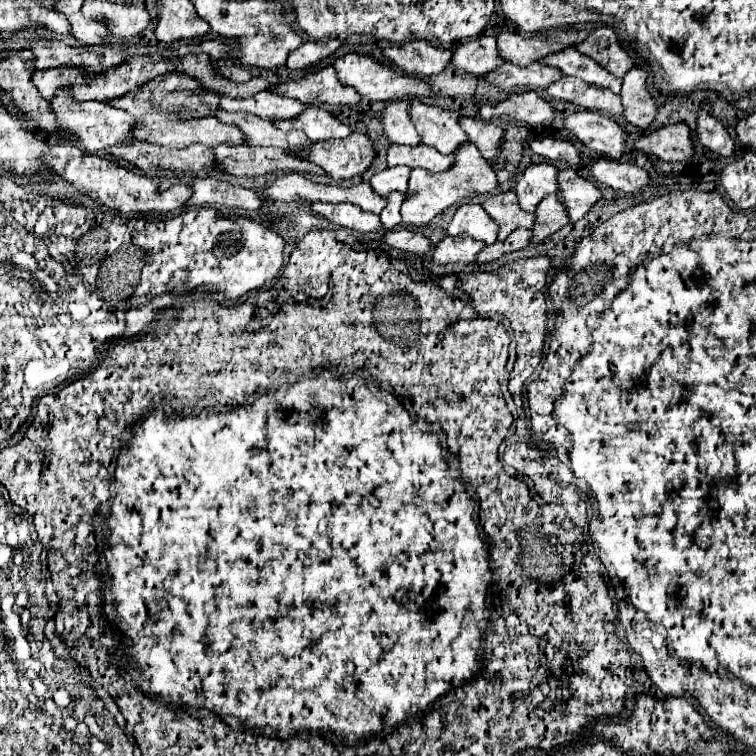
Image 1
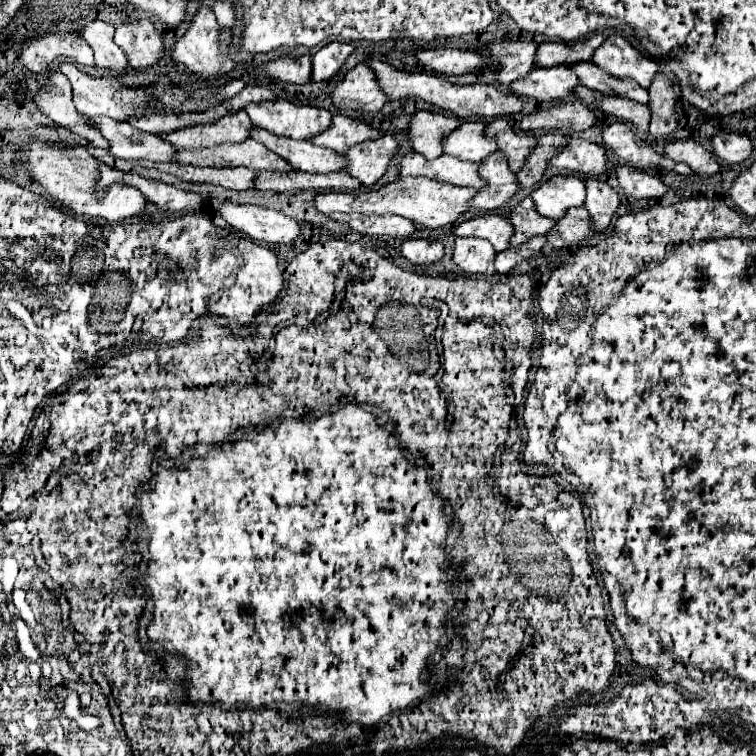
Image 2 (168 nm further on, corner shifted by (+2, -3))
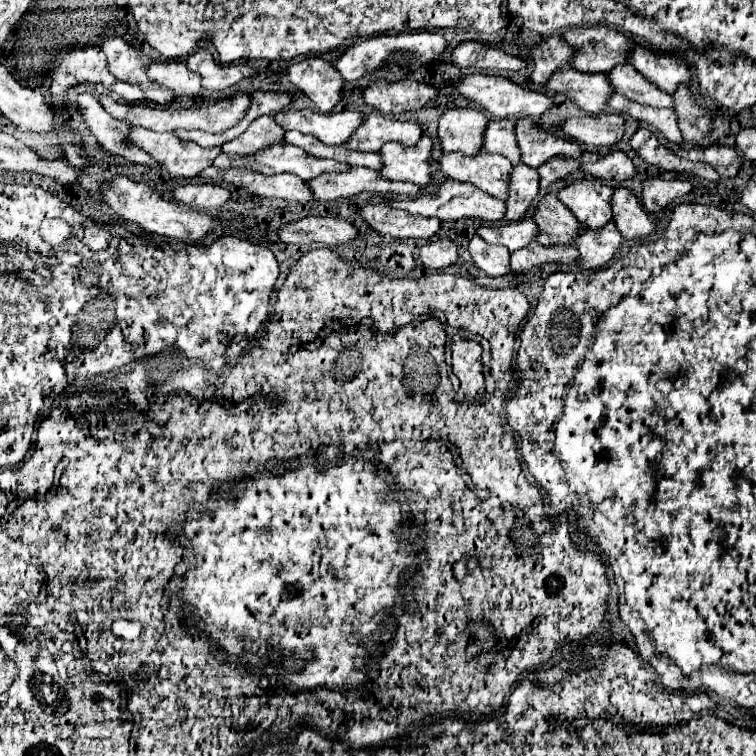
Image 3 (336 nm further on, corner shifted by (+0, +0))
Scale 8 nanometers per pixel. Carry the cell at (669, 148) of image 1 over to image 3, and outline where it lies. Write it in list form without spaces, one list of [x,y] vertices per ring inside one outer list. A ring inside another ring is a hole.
[[[693,146],[693,148],[681,148],[677,152],[681,158],[689,158],[689,160],[701,160],[711,164],[723,178],[733,178],[741,166],[741,154],[733,148],[725,148],[725,146]]]

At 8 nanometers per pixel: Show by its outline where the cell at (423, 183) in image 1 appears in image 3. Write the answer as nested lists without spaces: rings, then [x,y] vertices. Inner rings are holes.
[[[523,162],[513,166],[509,174],[509,196],[505,200],[505,220],[513,222],[523,218],[527,206],[539,192],[539,174]]]

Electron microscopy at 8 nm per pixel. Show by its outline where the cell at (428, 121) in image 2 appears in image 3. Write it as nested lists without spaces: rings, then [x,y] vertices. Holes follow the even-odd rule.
[[[451,108],[439,118],[437,138],[443,152],[479,154],[479,144],[483,140],[483,124],[487,118],[479,110],[471,108]]]

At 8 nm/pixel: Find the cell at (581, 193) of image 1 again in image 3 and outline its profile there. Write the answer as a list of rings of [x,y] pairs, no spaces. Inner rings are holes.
[[[615,188],[611,196],[613,220],[623,238],[643,238],[655,230],[655,224],[639,204],[637,196],[627,188]]]

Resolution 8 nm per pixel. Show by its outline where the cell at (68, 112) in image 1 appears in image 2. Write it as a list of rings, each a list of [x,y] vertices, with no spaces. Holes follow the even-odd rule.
[[[91,119],[95,121],[95,127],[107,137],[109,151],[117,159],[149,159],[149,161],[161,161],[161,163],[175,163],[177,149],[157,137],[149,135],[145,131],[139,131],[131,127],[129,123],[119,123],[113,119]]]

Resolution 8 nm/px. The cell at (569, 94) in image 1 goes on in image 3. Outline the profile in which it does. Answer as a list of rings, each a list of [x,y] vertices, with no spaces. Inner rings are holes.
[[[627,102],[627,114],[639,122],[643,122],[645,126],[653,128],[655,132],[659,132],[661,136],[665,136],[671,142],[683,142],[681,132],[677,128],[677,120],[675,120],[675,112],[671,108],[651,108],[651,106],[641,106],[637,102]]]

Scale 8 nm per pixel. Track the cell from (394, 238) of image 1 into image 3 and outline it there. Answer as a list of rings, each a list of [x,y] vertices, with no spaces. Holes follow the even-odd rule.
[[[437,238],[437,240],[421,246],[419,258],[421,258],[423,266],[429,268],[429,270],[445,268],[445,266],[455,264],[455,260],[457,260],[457,246],[451,240],[447,240],[447,238]]]

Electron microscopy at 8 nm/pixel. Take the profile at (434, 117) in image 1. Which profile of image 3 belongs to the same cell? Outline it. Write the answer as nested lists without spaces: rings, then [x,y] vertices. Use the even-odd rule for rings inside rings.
[[[491,120],[483,132],[481,152],[501,154],[511,164],[519,164],[521,156],[519,156],[515,134],[513,134],[513,126],[515,126],[513,120]]]

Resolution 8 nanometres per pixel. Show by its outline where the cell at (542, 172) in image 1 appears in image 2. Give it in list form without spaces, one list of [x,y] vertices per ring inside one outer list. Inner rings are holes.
[[[557,175],[547,183],[541,183],[531,193],[531,199],[541,215],[561,219],[571,207],[585,205],[585,181],[575,175]]]

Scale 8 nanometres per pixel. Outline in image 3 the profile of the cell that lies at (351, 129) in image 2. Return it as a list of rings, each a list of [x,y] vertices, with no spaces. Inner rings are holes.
[[[365,114],[359,128],[349,136],[349,140],[343,146],[347,150],[379,152],[379,148],[391,140],[403,142],[407,146],[417,144],[421,134],[423,134],[423,130],[415,122],[387,120],[381,114]]]

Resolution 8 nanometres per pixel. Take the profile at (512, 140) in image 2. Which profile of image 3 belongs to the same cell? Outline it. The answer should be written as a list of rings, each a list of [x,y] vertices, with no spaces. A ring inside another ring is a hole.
[[[531,118],[517,120],[515,138],[521,150],[521,158],[529,168],[537,168],[557,154],[579,156],[583,152],[577,140],[561,136],[561,134],[547,134],[539,130],[539,124]]]

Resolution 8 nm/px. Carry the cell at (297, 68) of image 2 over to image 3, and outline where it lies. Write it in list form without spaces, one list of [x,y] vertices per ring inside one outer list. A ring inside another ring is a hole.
[[[305,58],[291,64],[287,78],[297,90],[305,92],[321,112],[329,112],[339,102],[343,78],[339,78],[339,72],[323,58]]]

